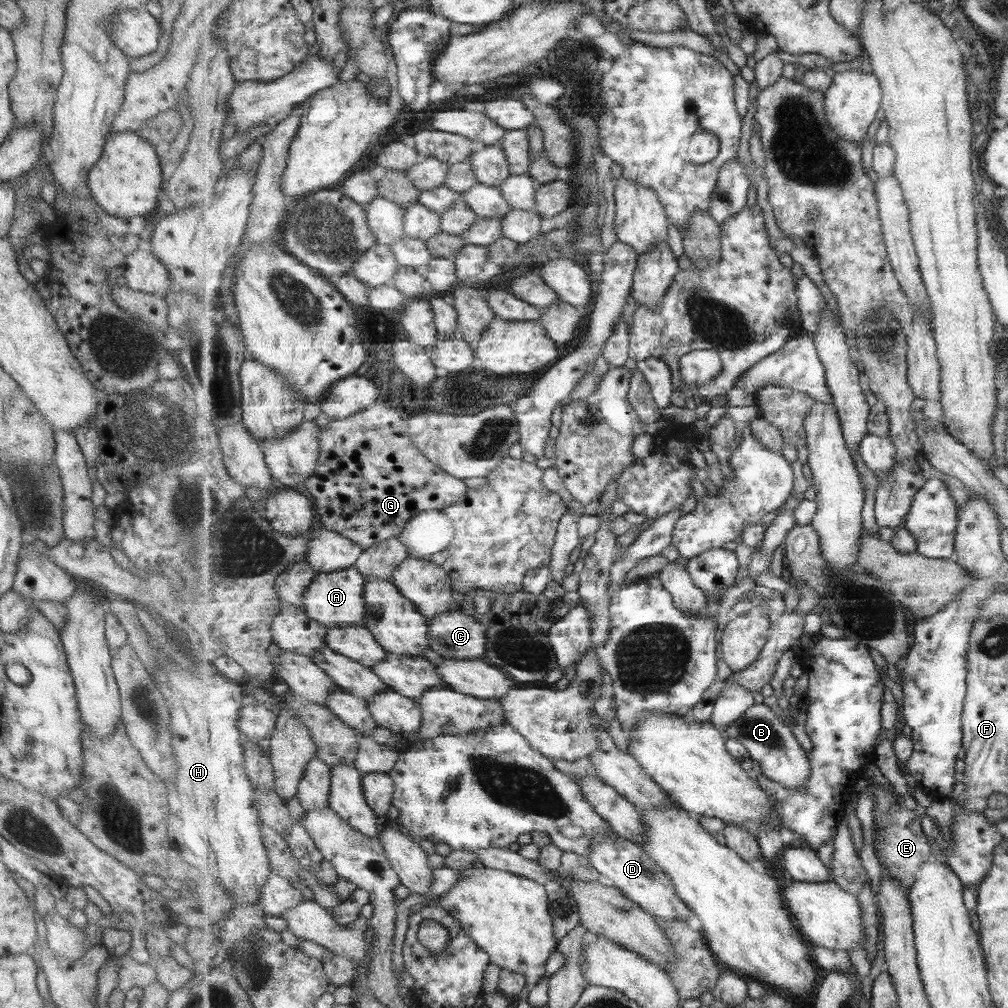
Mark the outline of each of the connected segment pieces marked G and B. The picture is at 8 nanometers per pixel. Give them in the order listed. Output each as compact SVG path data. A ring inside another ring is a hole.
M374 404L320 429L318 470L308 478L305 487L315 500L318 522L360 544L364 550L377 546L384 540L399 537L408 522L423 511L442 511L468 496L470 488L463 480L445 472L415 448L411 435L403 426L403 416L395 408Z
M755 704L726 730L725 735L727 739L739 740L749 750L750 758L760 764L762 774L782 784L787 790L800 790L811 780L812 764L808 753L801 748L789 725L778 718L769 706Z

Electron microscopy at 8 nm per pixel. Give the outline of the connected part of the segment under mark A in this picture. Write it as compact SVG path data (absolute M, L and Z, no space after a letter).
M356 566L331 574L319 573L303 599L307 615L323 624L328 630L349 625L365 627L368 612L368 604L365 604L366 584L368 582L364 574L361 574Z

